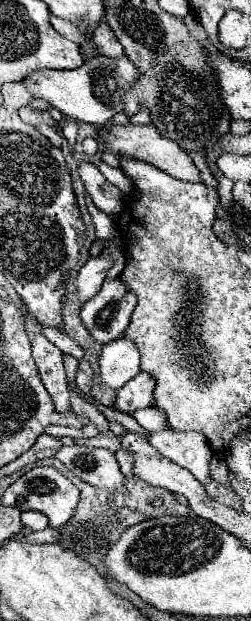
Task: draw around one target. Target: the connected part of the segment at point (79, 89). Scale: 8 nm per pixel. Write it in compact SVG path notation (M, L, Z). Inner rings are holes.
M98 56L92 58L92 62L84 62L76 70L38 70L24 76L22 84L24 88L40 100L46 100L50 106L58 108L64 116L74 118L78 122L98 124L102 126L108 122L114 114L122 112L122 94L124 90L136 80L136 66L128 62L128 58L120 56L116 60ZM90 72L90 74L88 74Z

